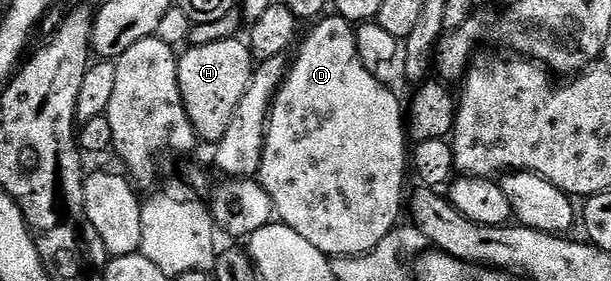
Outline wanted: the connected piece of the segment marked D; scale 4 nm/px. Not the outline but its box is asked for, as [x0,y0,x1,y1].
[256,16,408,259]

